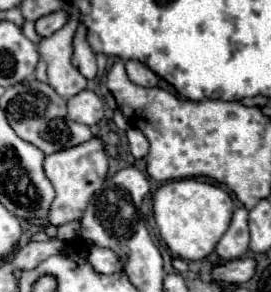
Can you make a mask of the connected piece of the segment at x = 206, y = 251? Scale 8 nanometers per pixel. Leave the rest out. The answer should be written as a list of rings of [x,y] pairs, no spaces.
[[[197,179],[169,181],[153,197],[153,215],[160,239],[171,253],[185,261],[199,261],[215,251],[215,245],[227,231],[233,215],[233,199],[217,185]]]

